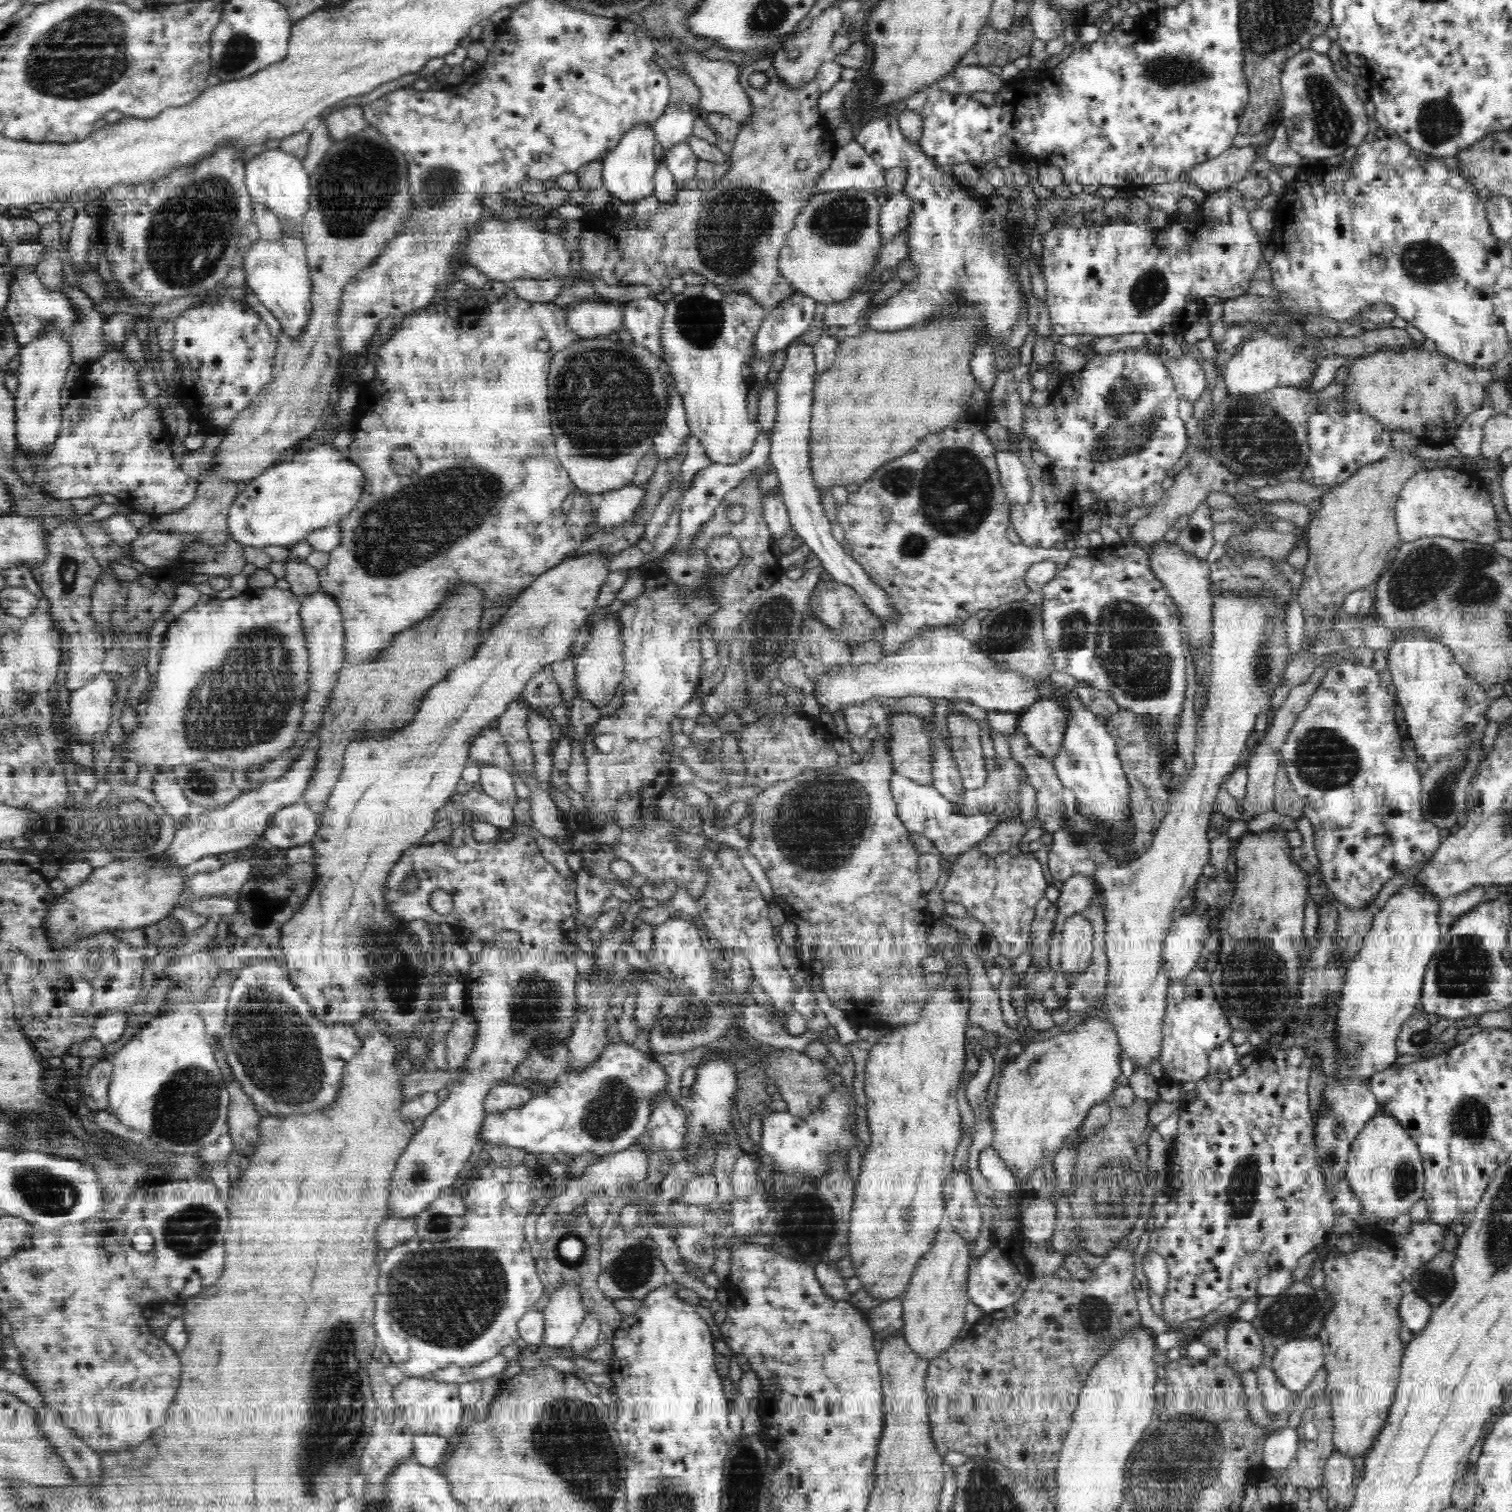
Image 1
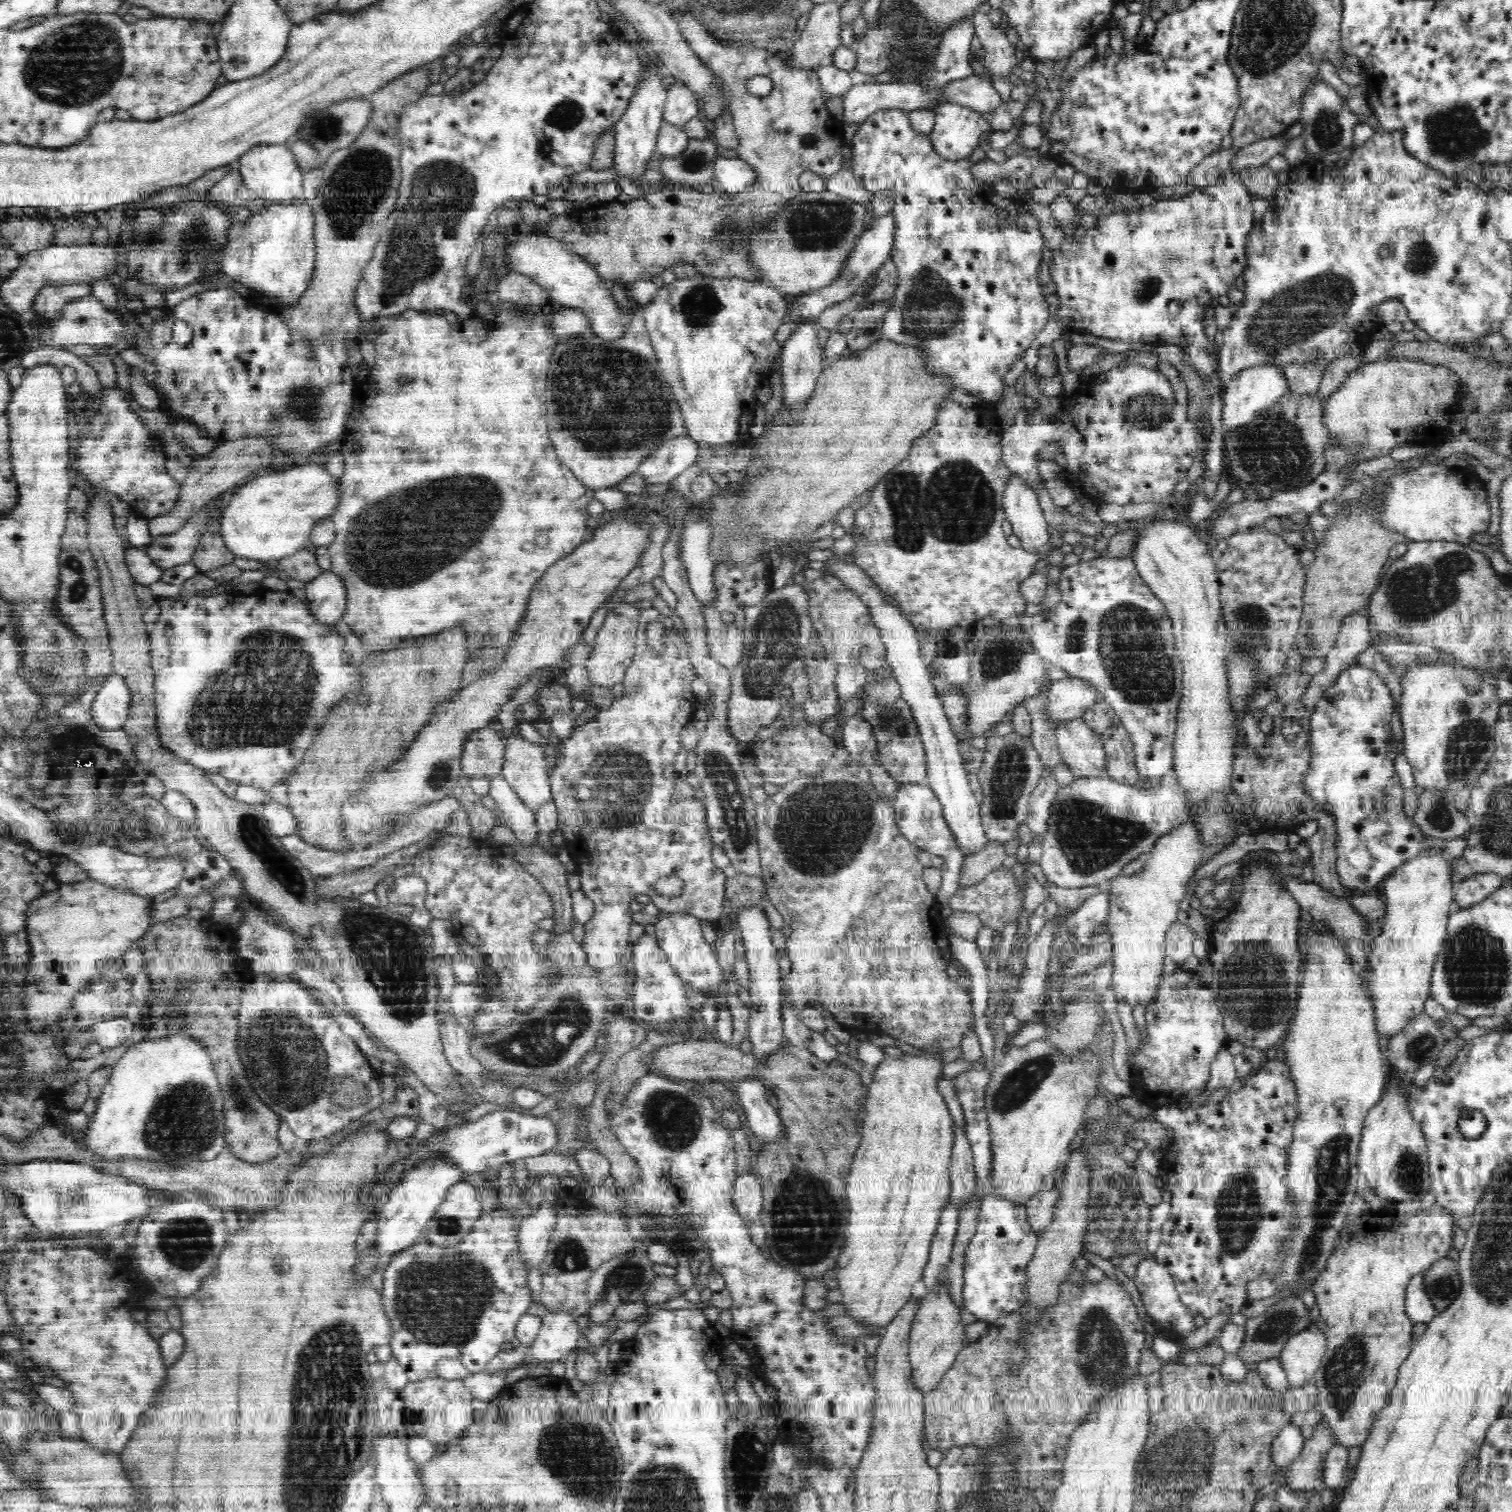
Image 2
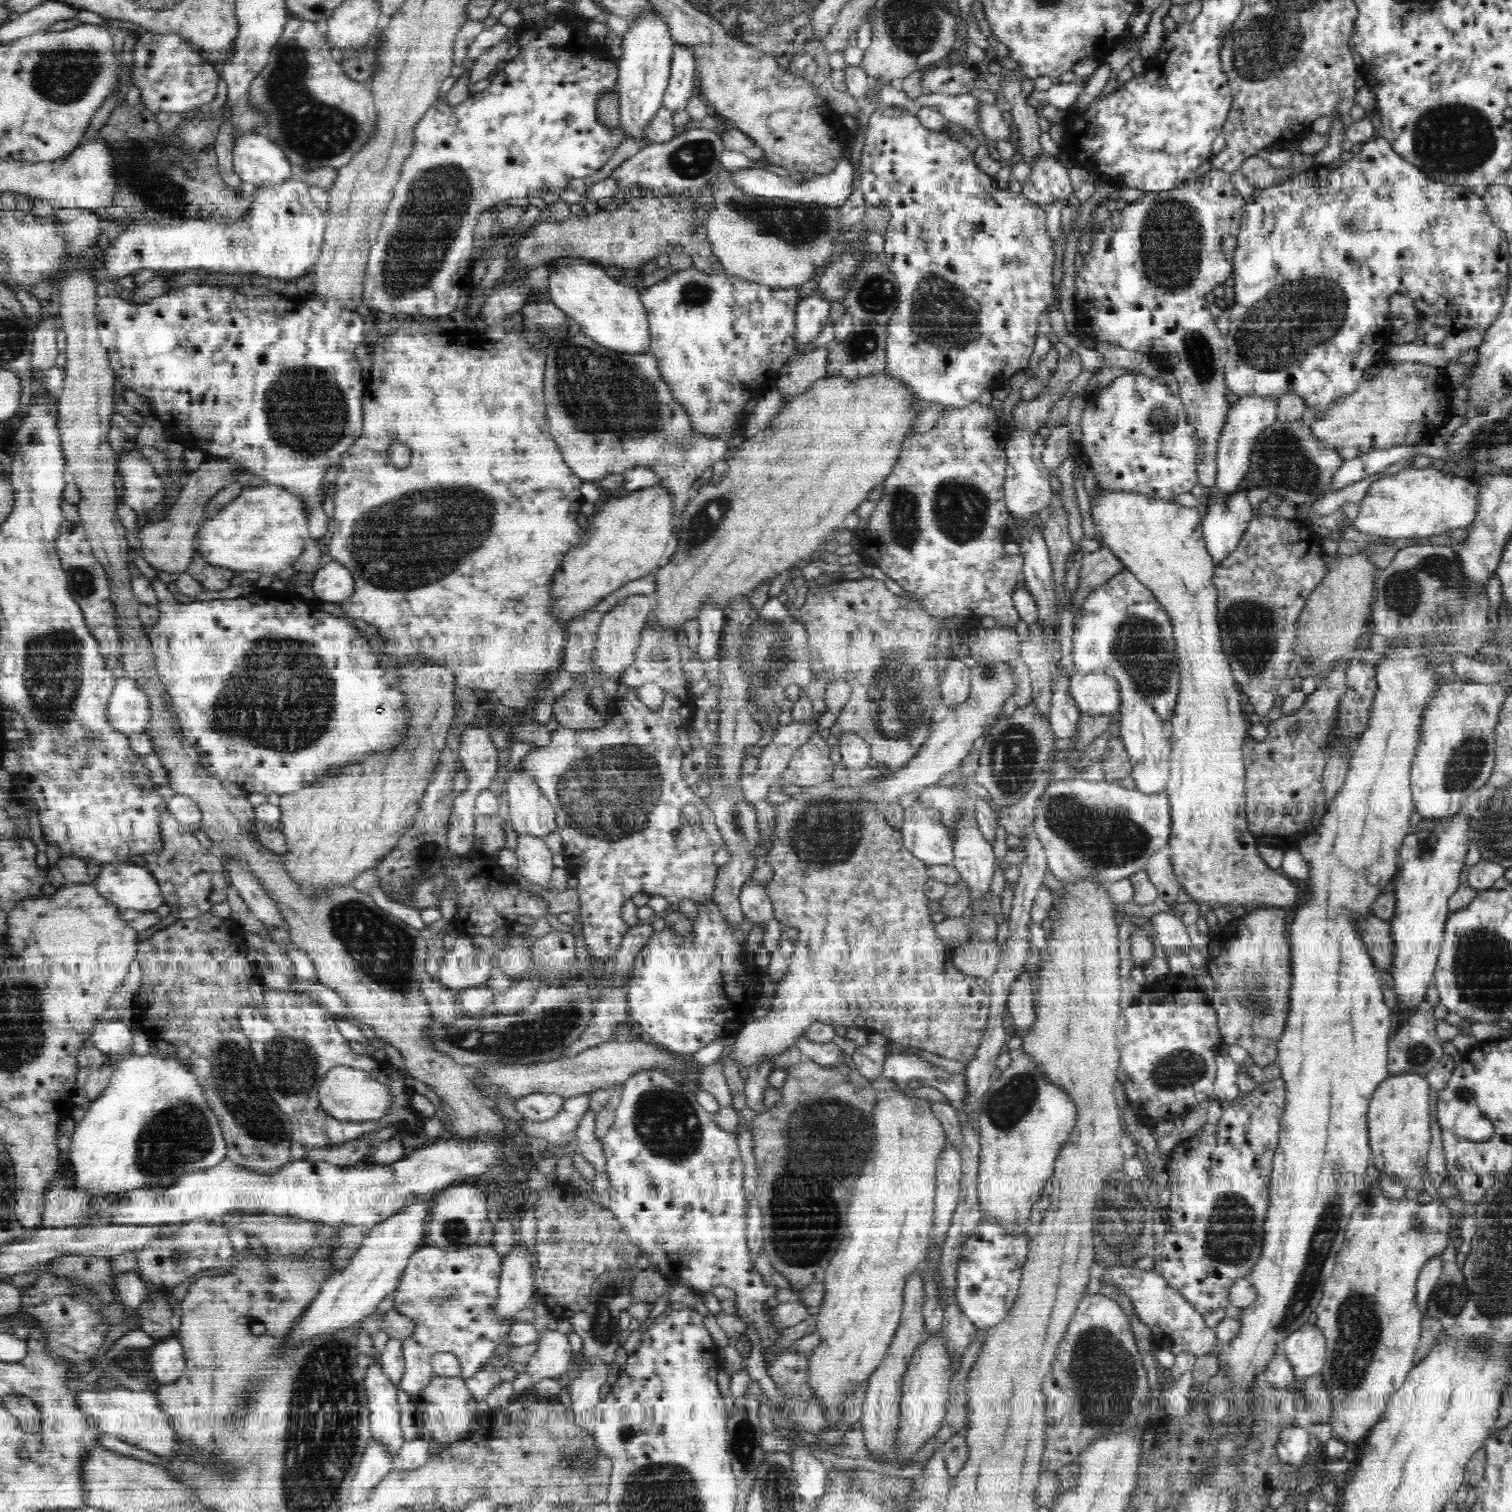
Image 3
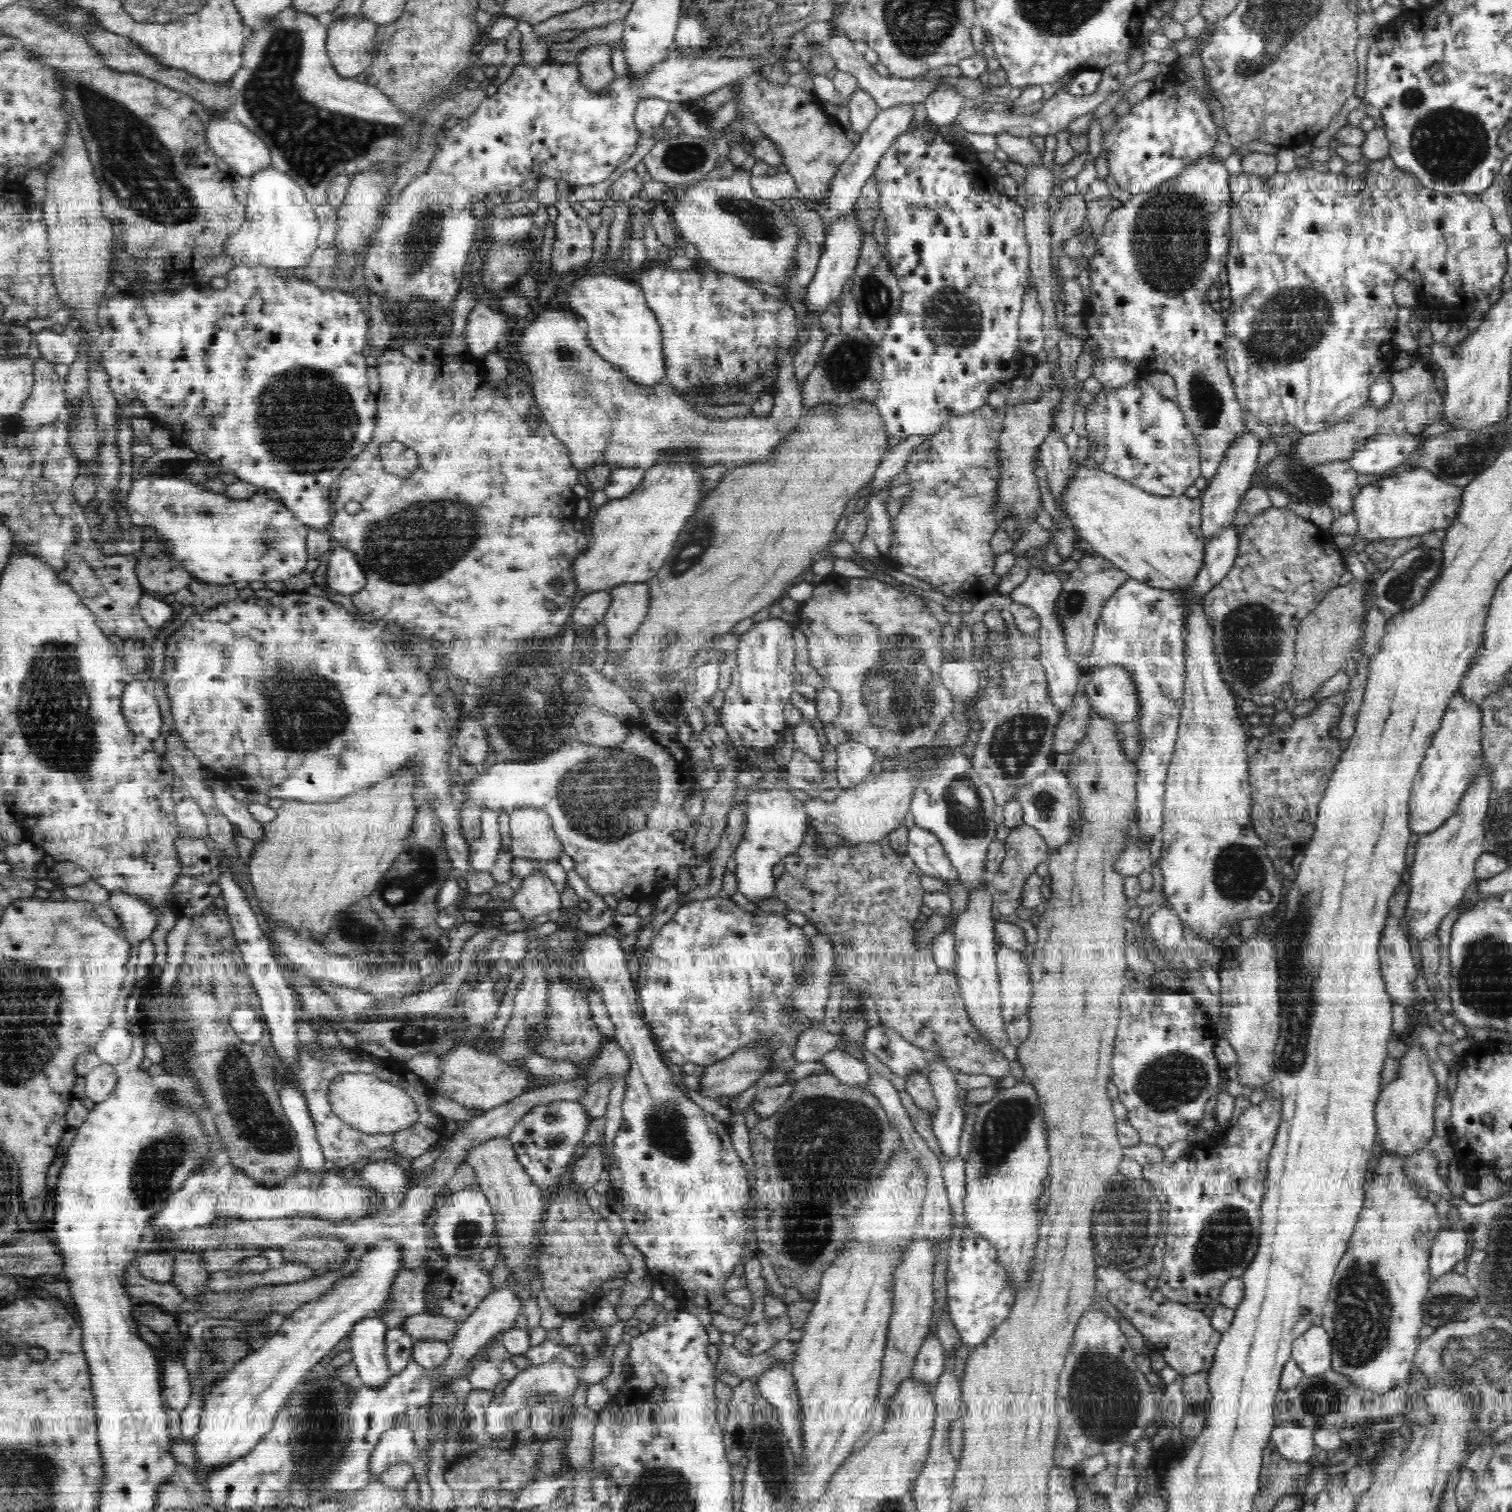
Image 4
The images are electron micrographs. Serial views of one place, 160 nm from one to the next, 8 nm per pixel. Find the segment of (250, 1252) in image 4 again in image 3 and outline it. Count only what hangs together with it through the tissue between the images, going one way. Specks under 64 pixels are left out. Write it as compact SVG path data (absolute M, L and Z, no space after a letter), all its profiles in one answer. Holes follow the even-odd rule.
M184 1221L184 1223L177 1225L176 1233L170 1234L168 1237L158 1237L148 1246L139 1249L140 1256L137 1256L138 1274L144 1278L143 1280L149 1280L164 1290L170 1290L184 1282L189 1276L228 1264L234 1249L228 1236L229 1230L221 1222Z

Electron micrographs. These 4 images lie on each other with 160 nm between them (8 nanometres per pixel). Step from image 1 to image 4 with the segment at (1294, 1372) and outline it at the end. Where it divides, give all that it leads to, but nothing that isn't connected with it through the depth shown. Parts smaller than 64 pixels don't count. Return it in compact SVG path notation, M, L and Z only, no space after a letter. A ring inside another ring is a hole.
M1312 1325L1292 1342L1291 1358L1305 1376L1316 1376L1330 1370L1331 1356L1330 1337L1322 1326Z

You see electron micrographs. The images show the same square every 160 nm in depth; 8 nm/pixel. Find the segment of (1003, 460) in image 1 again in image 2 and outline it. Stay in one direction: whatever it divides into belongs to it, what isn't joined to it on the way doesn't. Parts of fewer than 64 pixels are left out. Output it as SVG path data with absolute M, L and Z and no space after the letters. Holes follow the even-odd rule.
M1012 474L1003 493L1005 518L1021 540L1020 548L1030 553L1043 552L1050 540L1044 510L1038 502L1036 490Z

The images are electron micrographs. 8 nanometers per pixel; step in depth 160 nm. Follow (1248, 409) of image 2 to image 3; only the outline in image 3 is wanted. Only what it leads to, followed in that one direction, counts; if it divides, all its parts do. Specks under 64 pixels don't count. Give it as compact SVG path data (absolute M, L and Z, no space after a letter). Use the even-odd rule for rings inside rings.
M1246 393L1240 396L1237 402L1230 406L1228 416L1226 416L1224 428L1220 432L1219 446L1217 452L1217 477L1216 492L1220 499L1225 499L1240 491L1240 484L1247 476L1250 456L1252 456L1252 446L1256 441L1256 436L1264 428L1276 421L1277 401L1272 396L1256 396L1255 393Z

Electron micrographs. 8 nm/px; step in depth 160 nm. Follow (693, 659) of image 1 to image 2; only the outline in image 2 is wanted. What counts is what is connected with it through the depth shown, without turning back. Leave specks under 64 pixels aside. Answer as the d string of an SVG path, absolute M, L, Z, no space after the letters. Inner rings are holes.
M640 609L639 624L636 630L636 646L634 650L634 658L630 666L627 668L624 681L624 692L622 698L614 699L609 707L599 708L598 714L587 724L578 726L574 730L574 734L563 740L558 747L558 756L554 762L554 770L549 772L549 783L551 784L553 802L557 808L559 817L559 828L562 830L562 835L565 838L565 848L570 853L570 856L577 863L577 871L580 875L580 886L584 896L592 900L594 904L594 915L583 924L585 935L581 940L583 951L587 954L587 964L594 969L606 969L615 966L619 961L621 954L624 954L626 946L629 943L629 928L632 926L630 902L634 900L637 894L647 894L651 901L657 906L661 914L684 912L686 914L695 916L709 923L722 916L721 908L724 904L724 880L726 875L724 872L714 865L712 861L712 848L715 844L712 841L710 830L706 819L705 804L702 800L697 800L695 797L689 799L672 799L674 798L674 788L679 781L680 775L675 770L676 756L682 744L680 742L680 732L689 724L693 723L695 711L698 708L698 702L695 699L695 694L692 693L692 686L698 682L698 678L693 667L691 656L689 653L689 646L686 646L687 641L680 642L678 634L672 634L668 630L668 638L663 640L665 642L665 649L659 654L655 655L652 649L646 643L646 626L650 622L664 622L664 615L658 614L658 610ZM665 876L676 876L683 882L682 890L676 896L660 896L654 886L660 878Z

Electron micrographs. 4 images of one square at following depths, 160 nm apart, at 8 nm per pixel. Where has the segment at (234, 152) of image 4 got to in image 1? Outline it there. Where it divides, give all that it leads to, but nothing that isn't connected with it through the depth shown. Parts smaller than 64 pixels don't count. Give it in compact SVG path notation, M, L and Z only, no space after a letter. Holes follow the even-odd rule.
M270 149L252 157L245 168L245 187L256 203L270 208L288 228L298 228L310 208L311 183L299 157L282 149Z

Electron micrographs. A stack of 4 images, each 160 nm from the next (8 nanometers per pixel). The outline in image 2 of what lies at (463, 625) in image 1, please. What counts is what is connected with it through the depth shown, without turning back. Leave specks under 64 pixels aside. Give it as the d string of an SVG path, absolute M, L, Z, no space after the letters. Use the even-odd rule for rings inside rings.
M454 628L450 632L440 632L436 636L426 636L426 638L420 638L420 640L422 642L418 642L416 648L402 648L402 650L389 649L388 651L378 652L378 658L374 656L374 662L370 662L372 664L370 670L366 674L362 674L364 676L364 694L362 696L370 698L370 706L362 708L358 702L350 702L350 704L344 702L342 706L338 706L338 708L334 707L326 722L324 722L323 728L319 731L320 734L317 734L312 739L312 747L305 753L302 763L295 768L295 772L290 776L289 783L287 784L288 802L285 802L285 804L290 808L292 814L294 814L294 819L296 819L296 835L309 842L312 846L331 850L332 852L350 852L350 850L354 850L354 848L348 847L348 843L345 842L342 827L340 826L342 822L340 808L344 806L344 800L348 800L360 788L360 782L364 780L364 776L368 776L368 772L380 772L382 768L386 769L392 765L392 760L400 760L402 754L416 740L417 733L424 729L425 725L429 724L429 716L432 715L433 709L436 708L437 704L440 704L440 700L448 700L449 697L452 697L457 692L458 688L461 688L463 668L468 658L467 654L464 654L464 650L469 650L467 648L467 640L464 638L464 630L462 628Z

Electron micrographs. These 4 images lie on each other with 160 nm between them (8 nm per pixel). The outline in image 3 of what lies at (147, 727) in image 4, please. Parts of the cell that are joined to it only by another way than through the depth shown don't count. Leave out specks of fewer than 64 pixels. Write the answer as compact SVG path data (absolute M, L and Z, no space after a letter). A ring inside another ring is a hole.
M121 677L114 685L106 716L117 732L144 733L150 720L149 699L132 678Z

